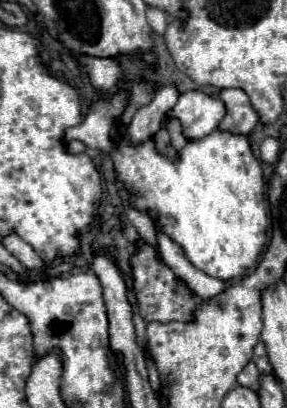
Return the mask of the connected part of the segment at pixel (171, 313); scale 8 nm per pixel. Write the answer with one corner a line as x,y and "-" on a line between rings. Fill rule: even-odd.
142,245
140,251
132,257
132,269
134,269
134,293
138,299
140,315
144,321
190,321
192,311
198,305
198,299
188,291
184,283
176,279
176,275
156,259
156,253
150,245

